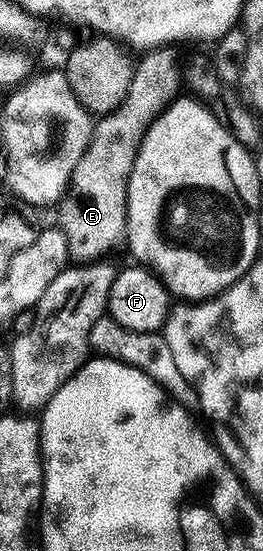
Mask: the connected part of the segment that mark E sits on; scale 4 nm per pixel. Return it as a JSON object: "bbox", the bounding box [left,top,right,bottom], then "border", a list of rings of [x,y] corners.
{"bbox":[57,47,181,264],"border":[[[171,47],[154,48],[144,52],[134,64],[131,83],[127,89],[124,101],[109,115],[104,115],[96,120],[93,126],[92,137],[85,147],[84,155],[80,158],[67,188],[68,193],[62,196],[57,209],[59,209],[58,230],[64,236],[68,247],[69,258],[78,264],[98,262],[107,257],[107,253],[117,248],[124,242],[126,225],[127,189],[129,177],[134,167],[135,157],[146,135],[147,129],[157,119],[165,108],[178,96],[177,89],[181,87],[179,59]]]}

